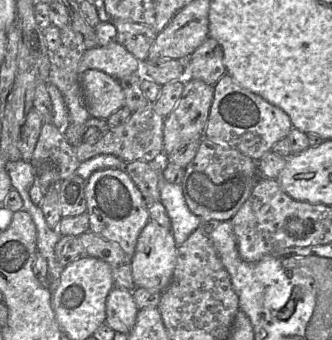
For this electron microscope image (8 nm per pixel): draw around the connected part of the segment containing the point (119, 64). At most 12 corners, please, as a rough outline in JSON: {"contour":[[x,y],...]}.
{"contour":[[120,43],[86,49],[79,75],[97,69],[120,80],[142,63]]}

